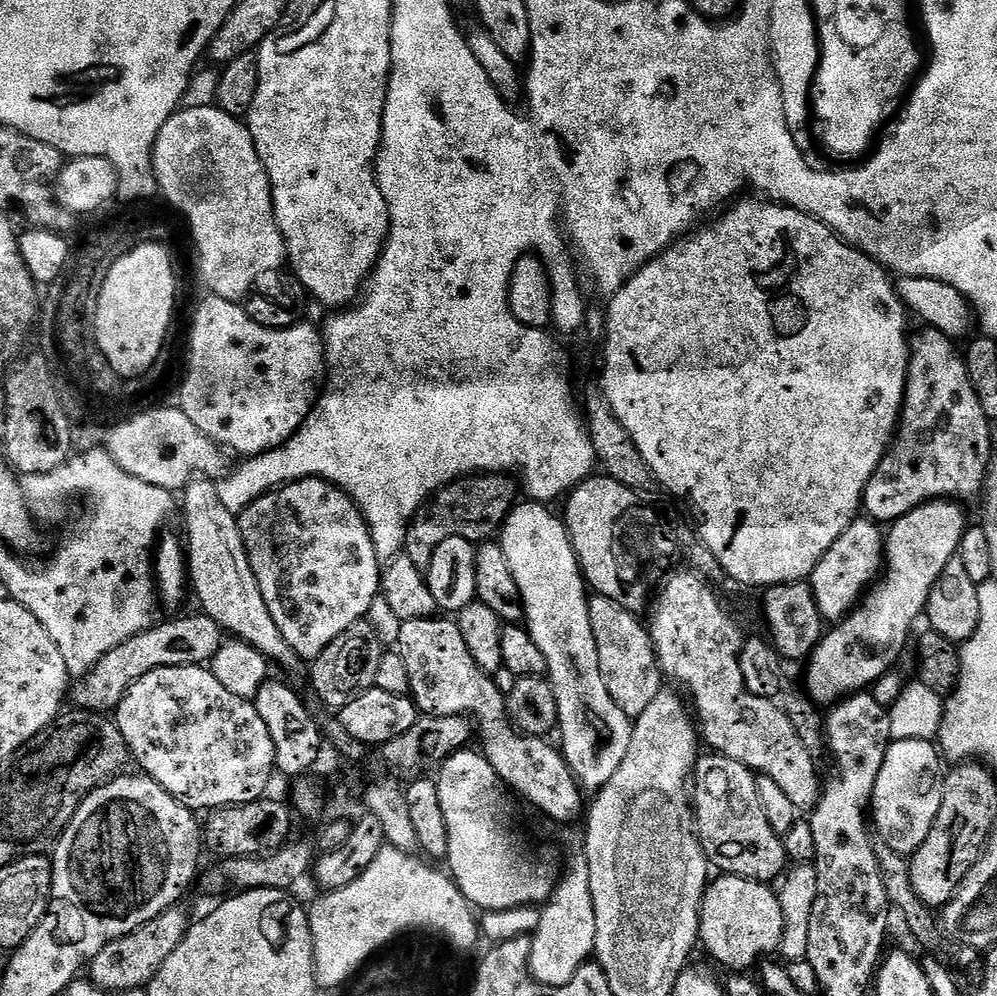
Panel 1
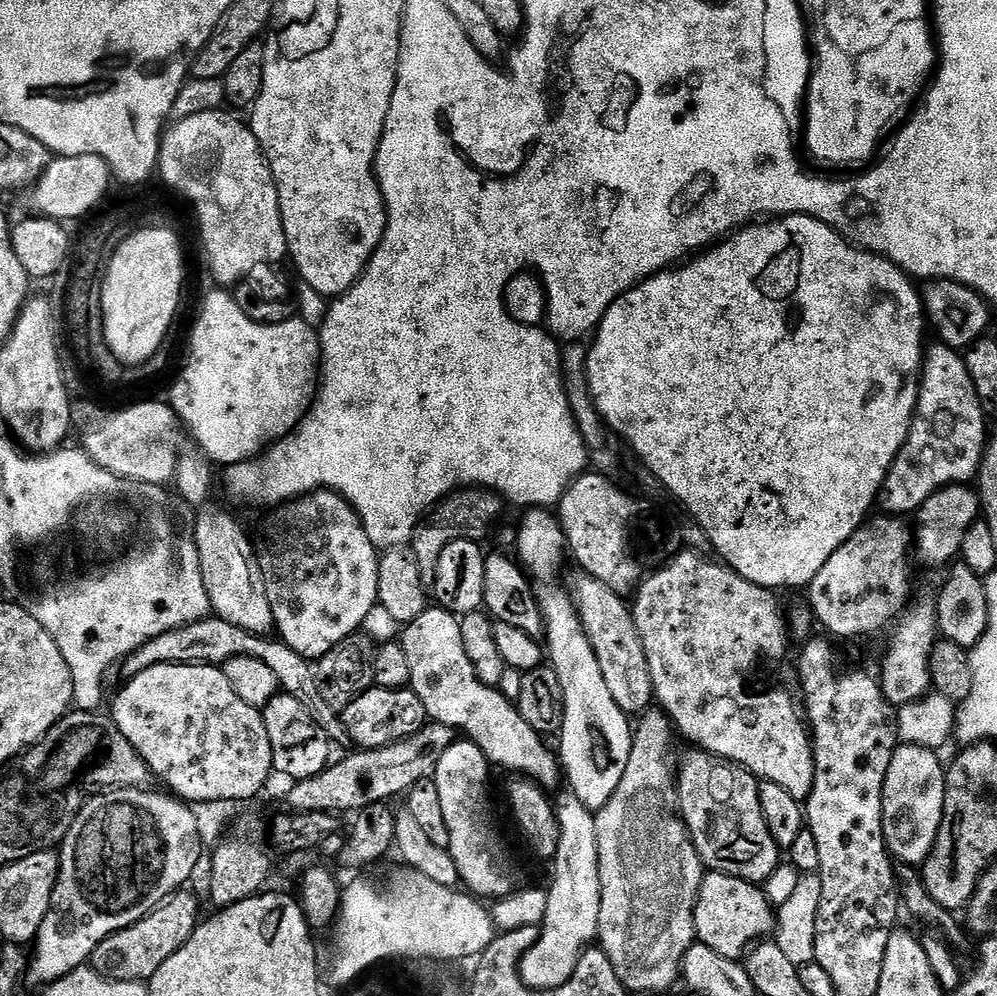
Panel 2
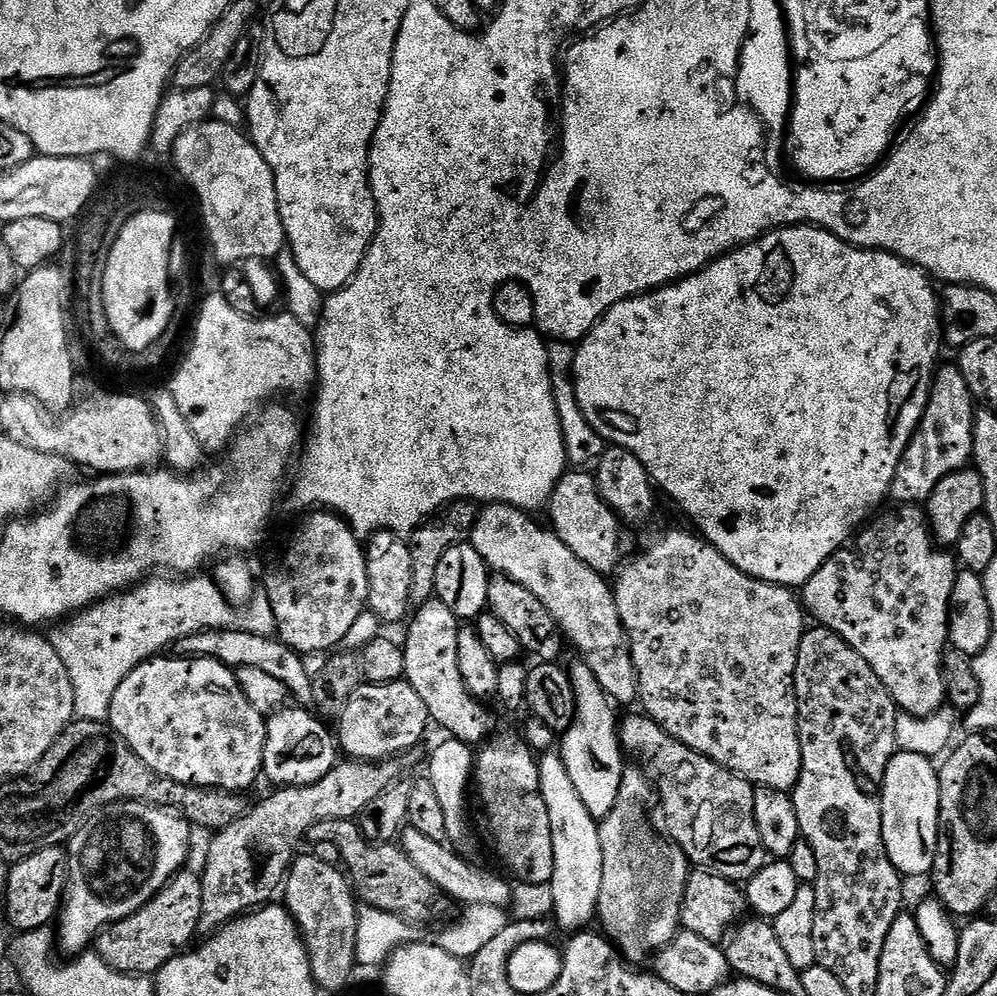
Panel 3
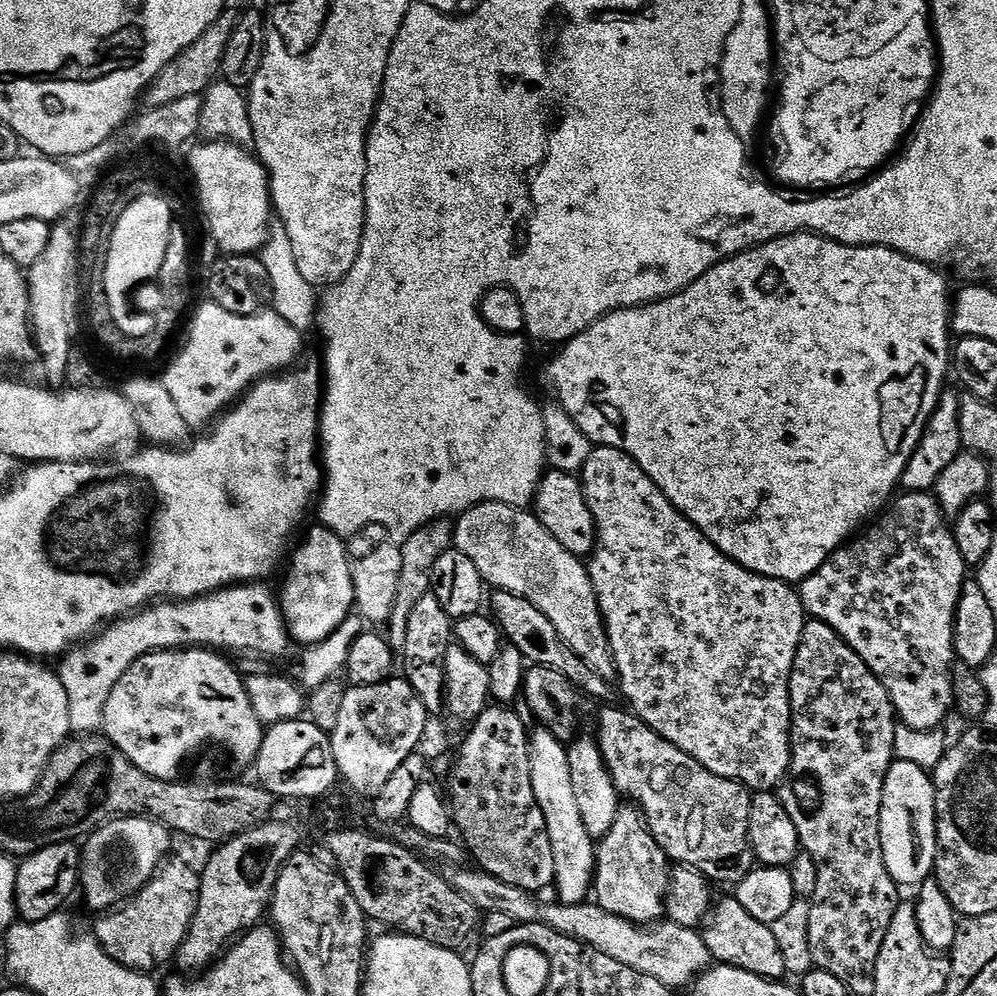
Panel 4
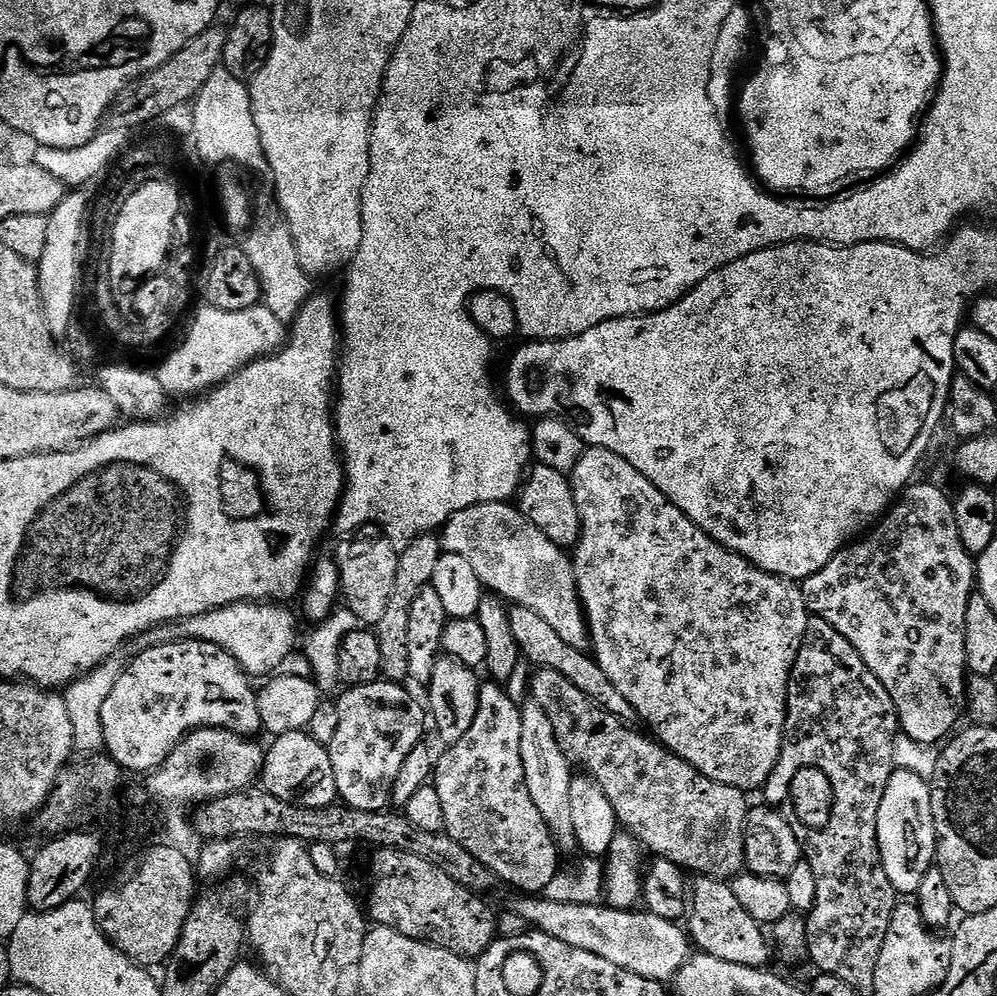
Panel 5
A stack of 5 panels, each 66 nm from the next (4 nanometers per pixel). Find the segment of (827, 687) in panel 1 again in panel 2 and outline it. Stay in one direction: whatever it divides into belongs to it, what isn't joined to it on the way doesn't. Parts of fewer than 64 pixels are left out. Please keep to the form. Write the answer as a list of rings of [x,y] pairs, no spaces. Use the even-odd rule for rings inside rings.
[[[949,484],[940,488],[915,513],[914,552],[920,555],[924,564],[932,568],[943,569],[951,565],[959,557],[962,538],[966,538],[966,530],[981,519],[980,499],[977,489],[968,484]]]

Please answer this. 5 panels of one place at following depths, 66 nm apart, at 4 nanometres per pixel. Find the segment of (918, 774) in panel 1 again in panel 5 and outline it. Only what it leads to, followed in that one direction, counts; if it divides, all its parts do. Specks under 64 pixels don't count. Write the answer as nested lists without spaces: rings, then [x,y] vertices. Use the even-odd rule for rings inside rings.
[[[910,770],[893,771],[886,794],[882,794],[882,806],[878,806],[878,846],[886,878],[890,878],[894,890],[915,894],[936,859],[936,823],[929,781]]]

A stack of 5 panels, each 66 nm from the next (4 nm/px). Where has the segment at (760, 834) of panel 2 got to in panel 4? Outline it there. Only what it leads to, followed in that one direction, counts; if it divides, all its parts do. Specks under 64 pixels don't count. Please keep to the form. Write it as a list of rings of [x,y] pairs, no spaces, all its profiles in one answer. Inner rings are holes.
[[[608,708],[600,716],[598,743],[621,797],[639,808],[669,861],[693,868],[709,881],[736,886],[754,867],[748,831],[753,793],[730,778],[710,774],[631,711]]]

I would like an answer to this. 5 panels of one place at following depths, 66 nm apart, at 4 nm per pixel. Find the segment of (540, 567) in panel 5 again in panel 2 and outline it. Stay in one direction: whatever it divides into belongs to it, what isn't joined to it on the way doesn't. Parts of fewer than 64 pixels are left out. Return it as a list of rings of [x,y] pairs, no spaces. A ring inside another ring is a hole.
[[[580,574],[577,577],[576,592],[574,588],[576,611],[580,613],[584,631],[587,632],[588,640],[592,643],[592,649],[598,658],[598,666],[602,666],[606,690],[610,690],[614,702],[618,702],[623,712],[643,713],[653,703],[654,697],[650,666],[646,662],[644,643],[632,620],[632,609],[626,603],[625,597],[610,590],[610,586],[598,582],[587,574]]]

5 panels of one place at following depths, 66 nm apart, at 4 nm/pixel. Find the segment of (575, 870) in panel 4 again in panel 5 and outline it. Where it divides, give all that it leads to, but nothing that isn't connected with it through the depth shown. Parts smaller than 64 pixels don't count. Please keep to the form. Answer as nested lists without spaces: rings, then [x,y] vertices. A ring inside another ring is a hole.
[[[531,698],[523,701],[522,714],[522,762],[526,774],[526,788],[530,790],[530,798],[534,798],[534,806],[538,806],[538,814],[547,822],[557,841],[571,841],[574,837],[574,817],[570,810],[570,786],[574,779],[573,765],[569,764],[566,754],[562,754],[562,746],[558,746],[558,738],[554,734],[554,726],[550,726],[550,718],[542,706]]]

